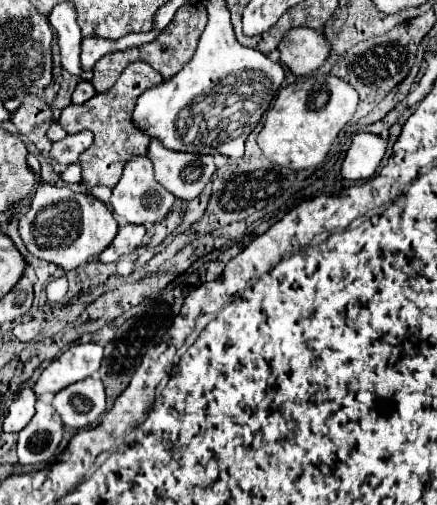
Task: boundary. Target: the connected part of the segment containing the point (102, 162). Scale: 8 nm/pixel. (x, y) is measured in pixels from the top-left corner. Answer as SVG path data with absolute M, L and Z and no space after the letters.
M135 61L131 65L127 65L121 73L121 77L117 79L117 83L107 91L107 93L97 93L95 97L91 97L87 103L83 105L69 105L61 111L61 119L59 125L71 135L83 129L93 131L95 141L93 145L81 154L79 163L83 169L83 185L95 187L95 185L105 185L105 187L115 187L117 181L121 179L123 167L127 161L131 161L131 157L137 155L145 155L147 153L147 145L149 145L149 137L143 137L143 133L139 133L139 129L135 129L133 121L131 121L131 113L135 107L137 97L163 83L163 77L147 63L143 61Z

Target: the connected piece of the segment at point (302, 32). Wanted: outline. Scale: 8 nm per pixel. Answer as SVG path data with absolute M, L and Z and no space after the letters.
M297 27L283 35L277 49L281 53L279 61L295 75L309 75L325 63L331 47L321 33L309 27Z

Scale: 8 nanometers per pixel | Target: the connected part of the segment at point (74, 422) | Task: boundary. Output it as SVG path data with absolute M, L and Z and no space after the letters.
M87 377L59 391L53 401L65 427L85 429L97 423L105 413L105 389L99 379Z

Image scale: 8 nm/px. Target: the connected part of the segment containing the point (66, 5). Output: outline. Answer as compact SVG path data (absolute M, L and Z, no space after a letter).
M63 1L57 3L51 13L47 15L51 27L59 35L59 49L61 49L61 63L63 69L81 75L81 65L79 65L79 53L81 53L81 29L77 25L77 11L73 3Z

